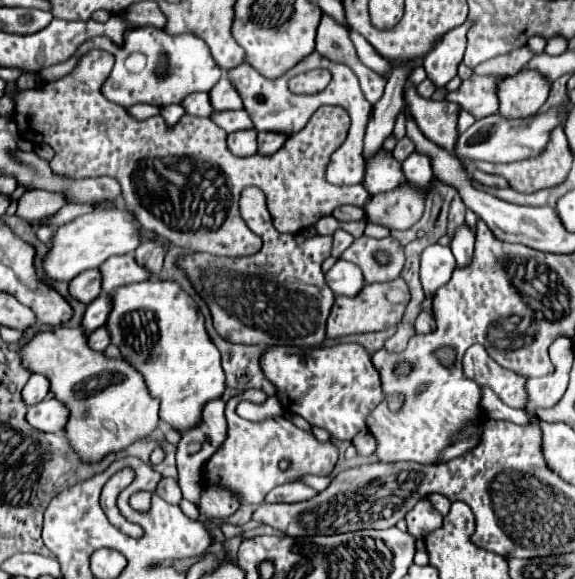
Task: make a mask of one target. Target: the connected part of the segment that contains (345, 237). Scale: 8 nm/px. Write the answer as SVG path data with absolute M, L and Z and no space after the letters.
M338 230L338 232L334 232L334 246L332 246L332 256L336 256L336 258L340 258L340 254L350 246L354 242L354 238L352 238L352 234L348 234L348 232L344 232L344 230Z

